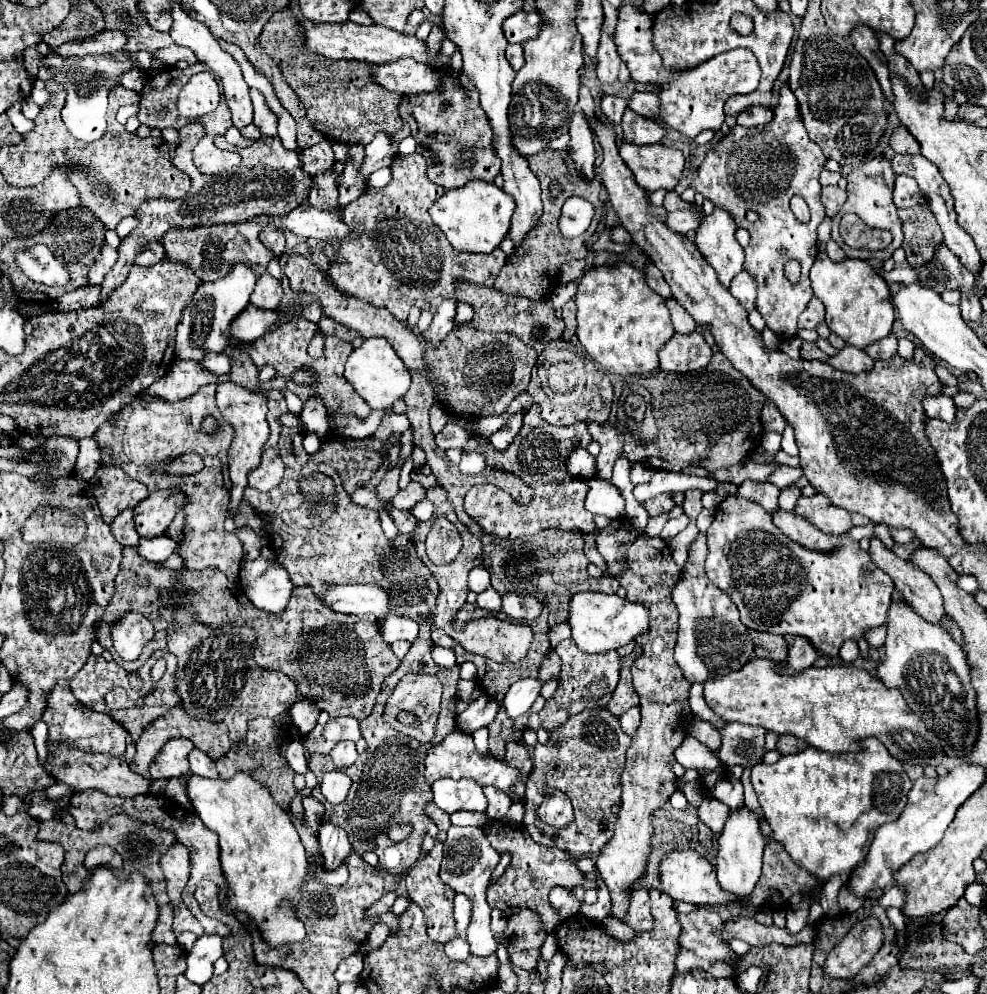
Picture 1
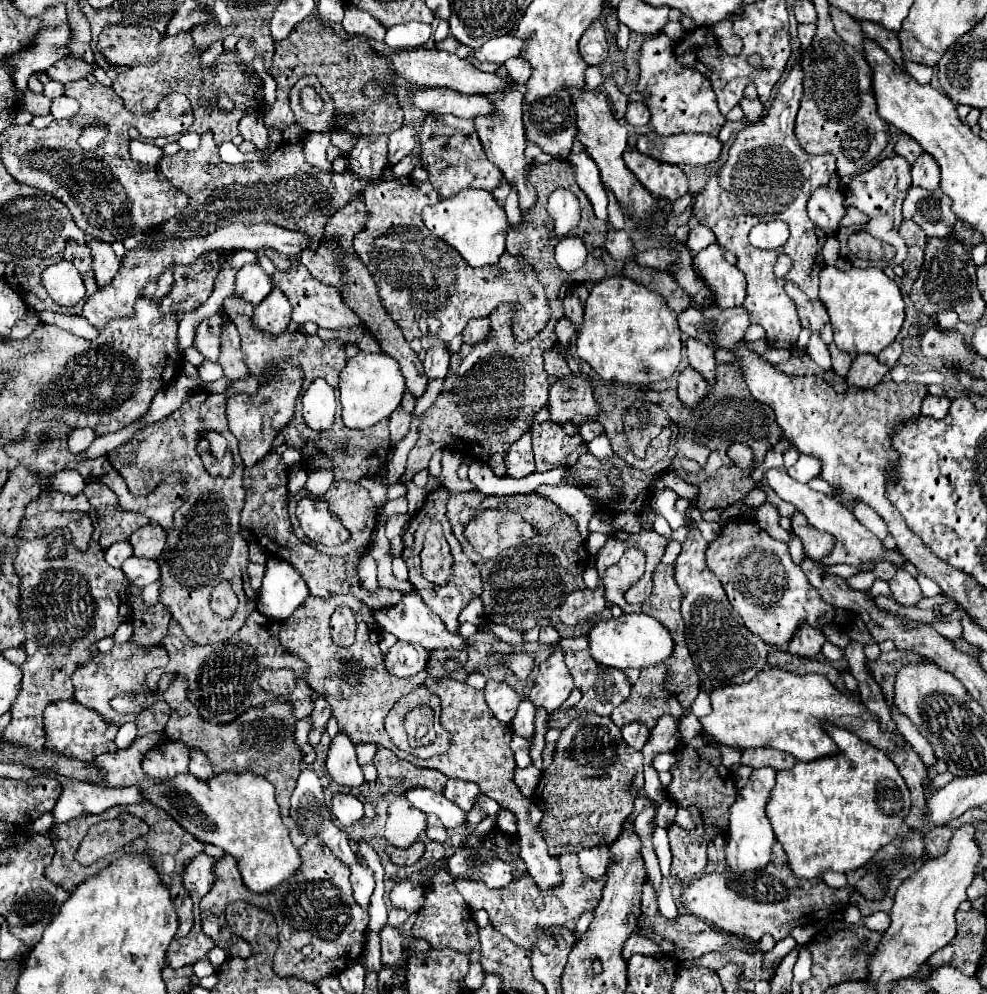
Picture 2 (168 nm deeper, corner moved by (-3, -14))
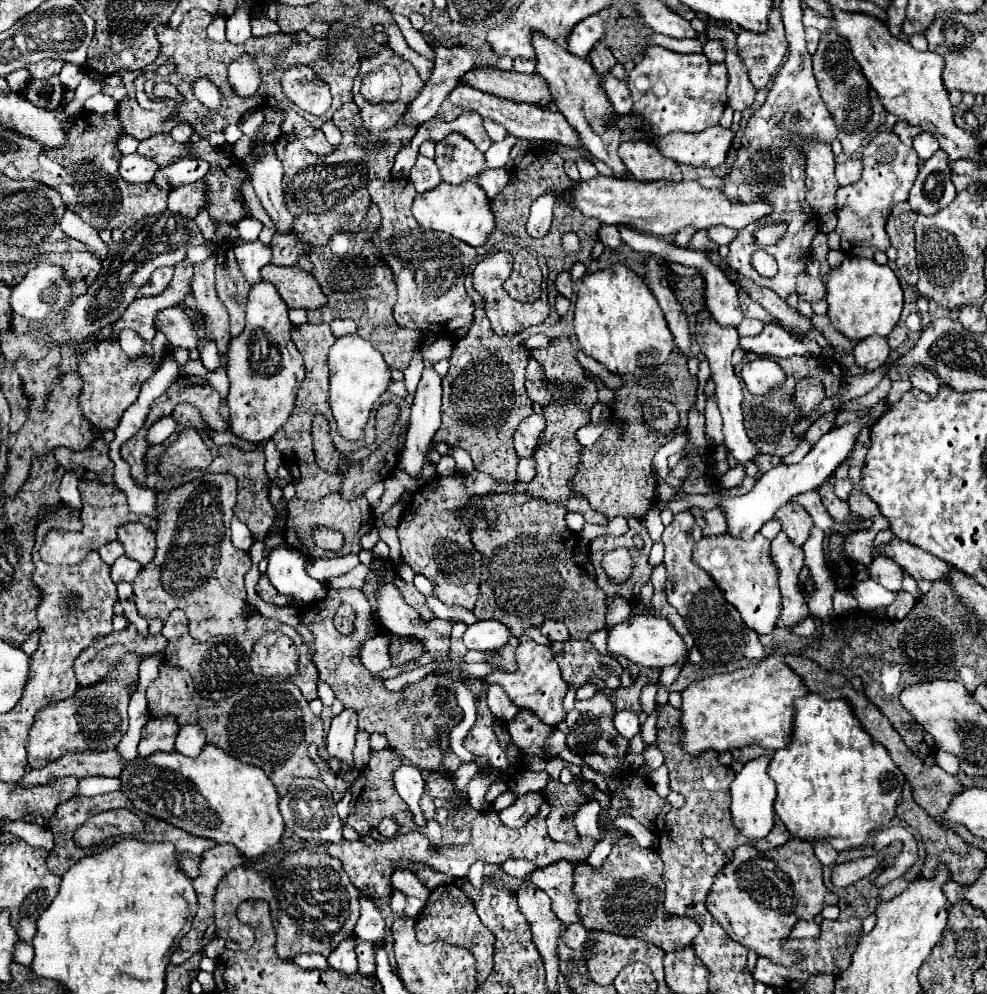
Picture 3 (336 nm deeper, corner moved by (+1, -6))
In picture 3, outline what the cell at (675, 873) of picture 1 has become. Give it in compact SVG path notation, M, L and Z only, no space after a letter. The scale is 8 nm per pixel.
M797 837L769 851L741 845L735 849L735 857L717 873L709 891L707 911L733 941L755 951L759 957L769 957L777 965L791 967L803 961L801 953L783 949L783 941L789 939L793 925L801 919L811 921L827 905L837 903L837 895L823 883L821 869L811 843Z

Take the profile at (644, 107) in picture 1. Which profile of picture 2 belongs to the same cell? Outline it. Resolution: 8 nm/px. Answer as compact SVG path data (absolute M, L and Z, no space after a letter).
M629 103L625 119L631 125L647 125L649 119L651 119L651 113L649 113L645 103Z

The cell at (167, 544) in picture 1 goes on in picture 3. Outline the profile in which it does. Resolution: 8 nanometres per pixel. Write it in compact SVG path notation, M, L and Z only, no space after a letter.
M121 557L121 559L117 559L117 561L111 565L109 575L111 575L111 581L113 581L113 583L121 583L121 581L133 583L133 579L137 577L139 571L141 571L141 569L137 567L137 563L133 563L131 559Z

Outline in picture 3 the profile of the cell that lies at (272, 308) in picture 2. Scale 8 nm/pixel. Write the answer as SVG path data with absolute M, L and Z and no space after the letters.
M259 281L251 285L245 307L245 329L231 339L227 349L231 431L251 443L267 441L281 429L293 411L297 391L305 379L305 365L291 341L291 323L283 303L271 283Z

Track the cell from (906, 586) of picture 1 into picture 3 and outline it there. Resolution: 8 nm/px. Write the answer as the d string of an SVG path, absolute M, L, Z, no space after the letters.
M875 557L869 565L869 577L889 591L901 591L901 567L889 557Z

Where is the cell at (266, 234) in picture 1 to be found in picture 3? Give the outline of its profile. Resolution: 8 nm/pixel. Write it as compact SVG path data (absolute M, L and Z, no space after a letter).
M275 235L271 241L273 263L277 265L295 265L301 255L309 255L311 245L303 243L299 235Z

